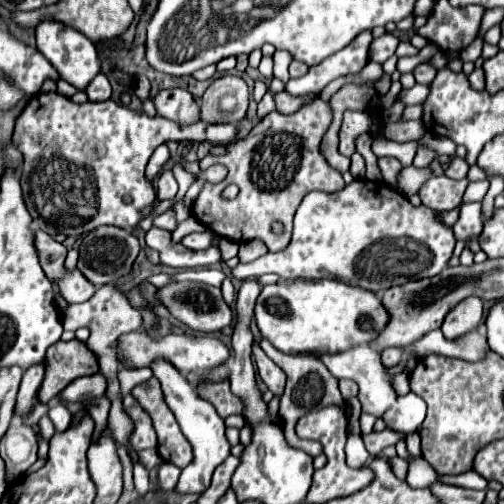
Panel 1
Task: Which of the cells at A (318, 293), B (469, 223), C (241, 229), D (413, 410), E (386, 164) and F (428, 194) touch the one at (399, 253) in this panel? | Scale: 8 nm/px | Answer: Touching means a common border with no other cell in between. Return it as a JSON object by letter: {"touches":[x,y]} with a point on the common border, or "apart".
{"A":{"touches":[332,278]},"B":{"touches":[453,234]},"C":{"touches":[296,211]},"D":"apart","E":{"touches":[388,185]},"F":{"touches":[429,207]}}

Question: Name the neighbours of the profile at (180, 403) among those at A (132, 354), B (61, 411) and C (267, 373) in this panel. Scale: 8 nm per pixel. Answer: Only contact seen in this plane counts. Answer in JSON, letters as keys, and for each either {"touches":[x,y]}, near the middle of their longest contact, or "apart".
{"A":{"touches":[170,362]},"B":"apart","C":"apart"}

